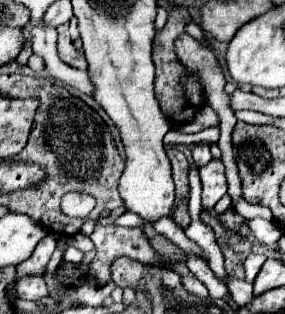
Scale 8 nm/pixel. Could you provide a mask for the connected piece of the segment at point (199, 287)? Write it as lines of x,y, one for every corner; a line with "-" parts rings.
186,278
186,288
188,288
188,292
192,292
192,294
196,294
196,296
200,298
207,298
209,293
208,289
198,278

